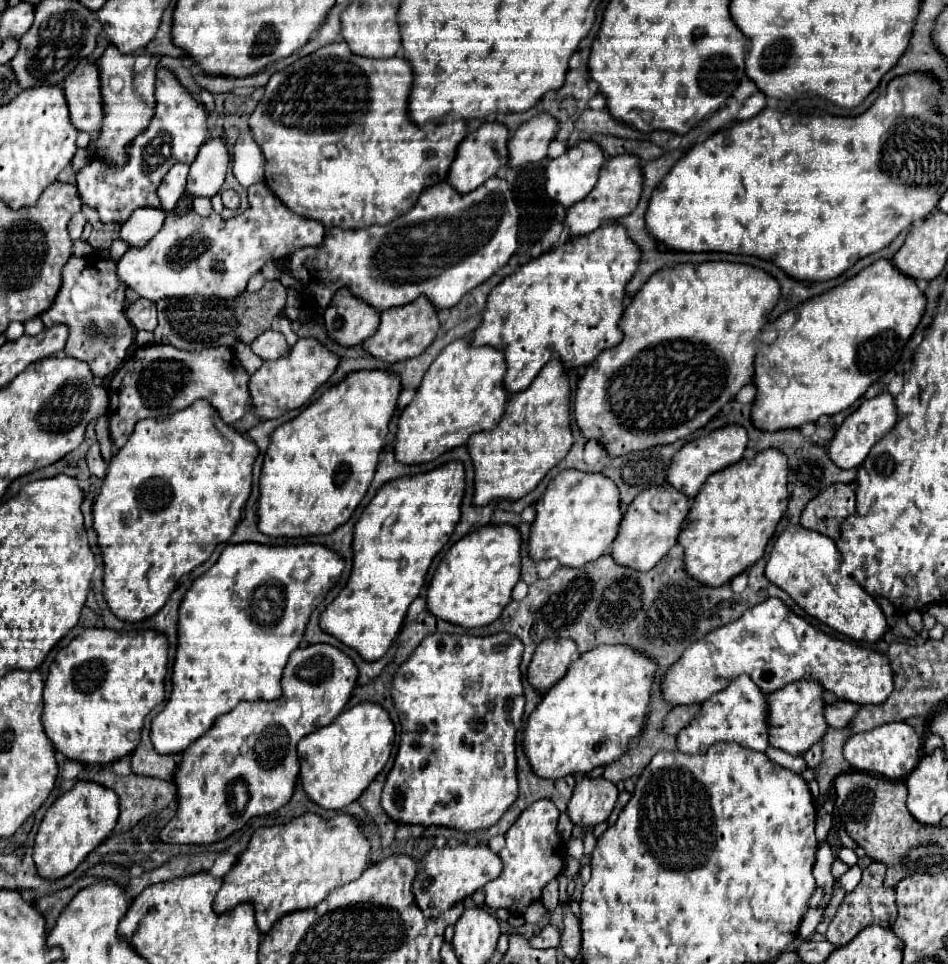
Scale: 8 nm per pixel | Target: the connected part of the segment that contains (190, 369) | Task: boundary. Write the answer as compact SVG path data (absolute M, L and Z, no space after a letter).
M158 343L136 347L124 365L120 365L108 389L110 405L106 417L110 421L114 449L120 449L128 441L136 421L176 413L192 405L196 399L206 399L218 411L222 421L232 425L246 411L250 411L248 379L248 373L228 347L204 351L180 351L176 347Z

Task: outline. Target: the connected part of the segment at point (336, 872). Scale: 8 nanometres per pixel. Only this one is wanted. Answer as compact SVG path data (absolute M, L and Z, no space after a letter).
M306 813L282 825L260 827L236 865L224 875L222 887L214 897L214 909L222 915L222 911L230 911L238 903L250 903L256 909L258 931L266 935L286 913L310 909L334 889L360 877L370 863L368 851L368 839L348 815L336 815L326 821Z

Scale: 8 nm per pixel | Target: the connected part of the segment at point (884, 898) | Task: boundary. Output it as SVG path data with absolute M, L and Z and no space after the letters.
M872 863L862 871L862 881L856 885L856 889L852 893L848 893L842 899L834 919L828 925L826 939L830 943L844 945L844 943L852 941L868 925L880 925L884 929L890 929L894 925L894 921L896 921L896 897L894 897L894 889L882 885L884 875L886 875L886 865L882 865L882 863Z

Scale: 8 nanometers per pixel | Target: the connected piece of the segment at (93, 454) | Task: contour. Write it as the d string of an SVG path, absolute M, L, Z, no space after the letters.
M94 443L94 445L88 449L88 453L86 453L86 465L88 465L88 469L90 469L92 475L96 475L98 479L104 477L104 473L106 473L106 463L104 463L104 459L100 457L98 443Z

